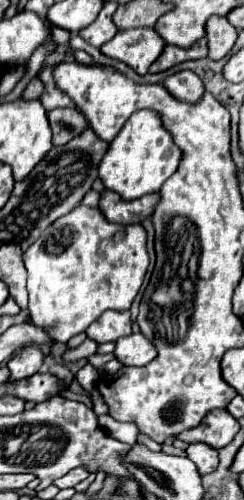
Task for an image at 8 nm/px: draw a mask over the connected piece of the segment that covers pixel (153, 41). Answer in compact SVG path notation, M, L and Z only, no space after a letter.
M153 27L139 29L123 29L101 47L101 53L119 59L133 67L139 75L145 75L149 65L161 55L165 41Z

